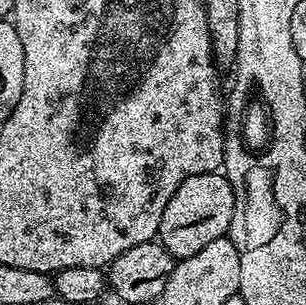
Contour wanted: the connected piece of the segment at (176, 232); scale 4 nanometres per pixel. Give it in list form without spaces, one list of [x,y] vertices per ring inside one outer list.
[[[219,171],[185,177],[185,181],[177,185],[177,193],[169,197],[169,205],[165,205],[165,213],[161,213],[158,243],[175,261],[193,257],[193,253],[198,253],[203,246],[209,245],[209,241],[222,239],[230,232],[231,222],[235,216],[236,198],[236,184],[231,184]]]

